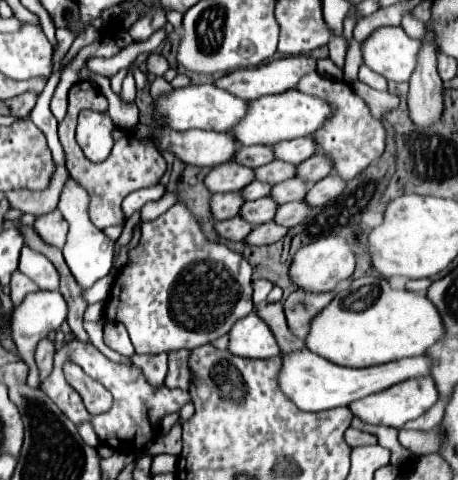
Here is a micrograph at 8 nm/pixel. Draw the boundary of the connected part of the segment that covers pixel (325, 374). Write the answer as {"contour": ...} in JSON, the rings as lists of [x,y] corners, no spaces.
{"contour":[[[299,349],[291,353],[283,353],[283,363],[277,375],[279,389],[287,399],[291,399],[299,409],[303,411],[325,411],[333,407],[347,405],[355,399],[363,399],[375,391],[383,391],[395,383],[401,383],[407,377],[419,377],[419,375],[429,375],[431,371],[431,359],[427,357],[409,357],[409,359],[399,359],[375,367],[365,367],[365,369],[351,369],[351,367],[341,367],[335,365],[309,349]]]}

